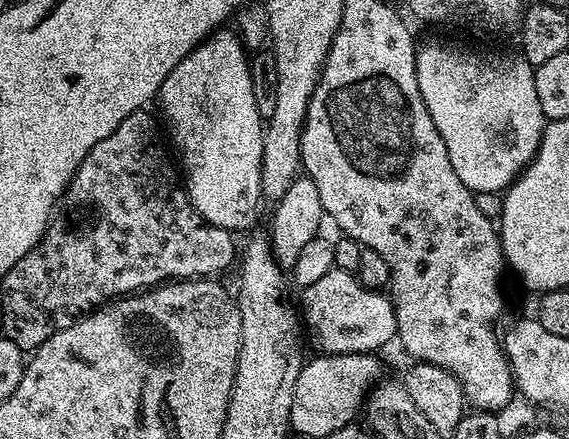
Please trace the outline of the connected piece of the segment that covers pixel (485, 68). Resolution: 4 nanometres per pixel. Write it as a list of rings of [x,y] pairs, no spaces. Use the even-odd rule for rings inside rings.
[[[427,41],[418,46],[415,51],[415,66],[417,67],[417,87],[421,91],[421,99],[433,119],[433,127],[445,139],[445,151],[449,155],[449,163],[453,163],[453,171],[457,171],[457,179],[465,183],[472,193],[493,192],[502,194],[514,183],[515,178],[527,168],[527,164],[535,157],[539,149],[539,141],[543,137],[545,118],[541,111],[541,99],[537,99],[537,83],[535,82],[535,66],[521,55],[515,57],[511,53],[478,53],[475,49],[462,49],[459,45],[450,45],[447,41]]]

